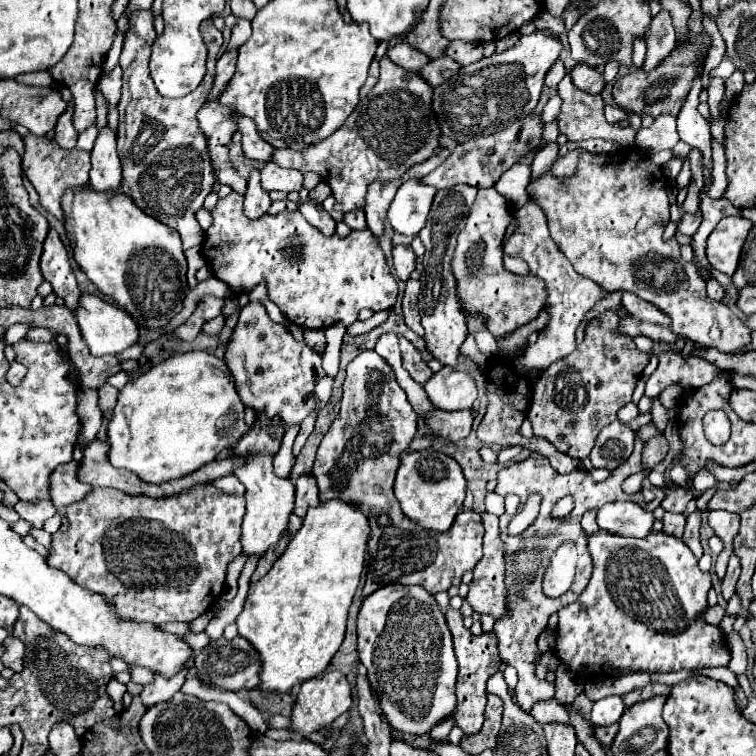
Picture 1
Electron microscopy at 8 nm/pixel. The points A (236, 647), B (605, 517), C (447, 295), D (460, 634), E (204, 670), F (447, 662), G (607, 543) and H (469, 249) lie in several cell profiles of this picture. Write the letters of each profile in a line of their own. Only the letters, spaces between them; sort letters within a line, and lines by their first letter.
A E
B
C
D
F
G
H

